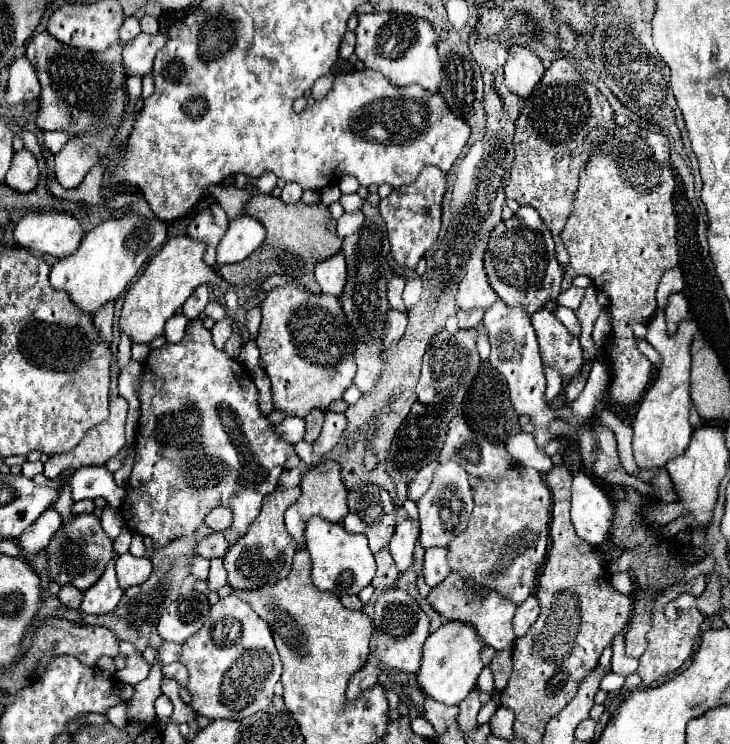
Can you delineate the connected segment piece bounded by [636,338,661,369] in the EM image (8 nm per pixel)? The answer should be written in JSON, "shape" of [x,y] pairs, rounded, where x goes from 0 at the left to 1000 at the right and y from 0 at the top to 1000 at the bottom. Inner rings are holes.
{"shape":[[[873,454],[873,464],[877,472],[903,496],[905,491],[905,480],[897,469],[882,456]]]}

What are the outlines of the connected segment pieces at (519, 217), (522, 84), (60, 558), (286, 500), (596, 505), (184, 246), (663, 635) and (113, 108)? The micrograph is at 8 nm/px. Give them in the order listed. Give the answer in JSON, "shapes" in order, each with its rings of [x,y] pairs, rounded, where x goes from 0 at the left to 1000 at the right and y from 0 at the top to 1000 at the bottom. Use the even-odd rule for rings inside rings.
{"shapes":[[[[716,276],[700,294],[686,297],[675,308],[670,335],[664,337],[664,362],[670,367],[670,380],[689,405],[695,410],[714,407],[725,421],[733,421],[768,394],[771,364],[760,348],[760,327],[738,286],[725,276]]],[[[716,60],[697,63],[697,77],[692,82],[692,109],[705,128],[725,130],[725,125],[741,109],[744,95],[747,93],[741,79],[725,63]]],[[[105,692],[95,706],[86,706],[64,733],[67,746],[67,776],[70,781],[81,781],[84,786],[100,784],[105,792],[122,792],[141,770],[144,759],[155,743],[155,727],[141,714],[136,698],[130,692]]],[[[379,655],[374,663],[368,663],[360,673],[358,690],[341,708],[341,714],[314,735],[308,746],[308,765],[314,770],[311,781],[316,789],[325,792],[355,792],[358,786],[371,786],[371,781],[382,781],[393,776],[399,765],[399,751],[404,746],[407,730],[404,724],[393,716],[390,703],[388,703],[388,690],[401,673],[410,668],[410,655]]],[[[788,636],[782,663],[782,700],[790,719],[810,733],[823,733],[840,706],[840,679],[832,663],[804,636]]],[[[256,316],[234,319],[201,353],[199,364],[188,375],[185,383],[171,397],[171,407],[166,415],[163,442],[171,448],[179,461],[207,461],[207,456],[223,450],[226,431],[248,418],[256,399],[264,394],[270,383],[289,380],[295,367],[278,351],[281,332],[275,324],[264,324]]],[[[958,773],[955,778],[949,778],[949,781],[944,781],[944,784],[925,784],[925,786],[919,786],[916,792],[905,794],[905,797],[897,802],[895,819],[892,819],[892,845],[889,845],[889,851],[886,851],[886,875],[875,883],[875,899],[873,899],[875,910],[881,913],[881,918],[884,918],[886,923],[889,923],[895,915],[911,910],[914,905],[930,899],[930,897],[949,880],[952,867],[955,867],[955,856],[958,856],[958,851],[960,851],[960,840],[963,840],[963,835],[966,835],[966,827],[963,827],[958,819],[949,819],[949,821],[938,824],[936,829],[930,829],[930,832],[925,832],[925,835],[914,835],[911,827],[908,827],[908,816],[911,816],[916,808],[922,808],[927,800],[933,800],[933,797],[947,797],[947,800],[952,800],[952,802],[960,800],[960,797],[966,794],[966,784],[968,784],[966,773]]],[[[64,42],[48,44],[37,60],[34,77],[45,87],[56,112],[51,168],[59,176],[89,173],[95,184],[116,179],[122,171],[155,168],[166,160],[174,125],[171,98],[166,98],[166,60],[152,60],[141,71],[108,69],[70,50]]]]}

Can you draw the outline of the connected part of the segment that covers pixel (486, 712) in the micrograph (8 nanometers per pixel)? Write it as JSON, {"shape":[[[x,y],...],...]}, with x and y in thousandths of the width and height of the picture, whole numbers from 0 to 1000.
{"shape":[[[670,940],[667,945],[662,945],[662,948],[659,948],[659,956],[656,956],[656,964],[653,964],[656,974],[662,974],[662,972],[670,972],[670,966],[678,961],[678,953],[681,953],[681,945],[678,945],[678,940]]]}

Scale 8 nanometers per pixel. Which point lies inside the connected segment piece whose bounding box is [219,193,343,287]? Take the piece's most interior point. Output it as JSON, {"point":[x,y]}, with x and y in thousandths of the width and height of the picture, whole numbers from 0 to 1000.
{"point":[408,316]}

